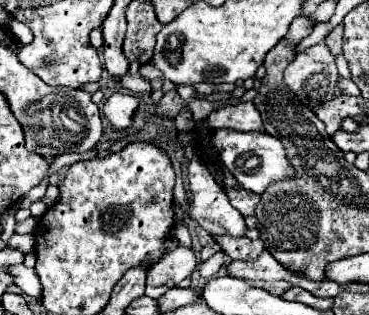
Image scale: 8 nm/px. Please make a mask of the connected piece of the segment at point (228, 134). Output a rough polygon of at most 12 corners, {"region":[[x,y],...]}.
{"region":[[215,129],[221,163],[247,191],[293,177],[283,145],[263,131]]}

